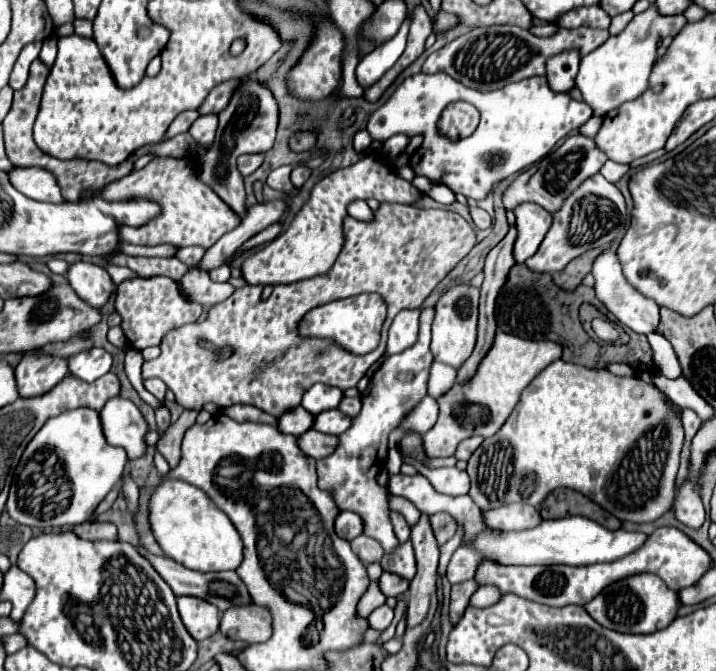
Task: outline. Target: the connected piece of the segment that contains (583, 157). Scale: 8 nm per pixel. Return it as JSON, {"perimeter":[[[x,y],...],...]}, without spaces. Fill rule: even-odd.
{"perimeter":[[[571,134],[557,150],[553,150],[543,160],[539,160],[537,164],[533,164],[525,172],[521,172],[511,182],[511,186],[503,194],[503,204],[507,210],[513,210],[515,206],[519,206],[523,202],[535,202],[549,212],[557,212],[557,208],[561,208],[565,198],[575,188],[579,188],[583,184],[583,180],[597,174],[605,162],[607,162],[607,158],[597,148],[593,138],[587,138],[583,134]]]}

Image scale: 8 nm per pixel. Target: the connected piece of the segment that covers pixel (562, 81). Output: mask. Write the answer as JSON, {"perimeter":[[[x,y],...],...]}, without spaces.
{"perimeter":[[[577,48],[551,56],[545,62],[545,68],[547,68],[545,78],[551,90],[555,90],[557,94],[571,92],[571,88],[575,86],[575,74],[579,70],[579,62],[581,62],[581,54]]]}

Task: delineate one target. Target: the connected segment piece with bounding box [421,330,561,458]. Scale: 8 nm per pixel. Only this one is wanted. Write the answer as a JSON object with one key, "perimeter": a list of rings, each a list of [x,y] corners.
{"perimeter":[[[497,330],[495,342],[491,344],[491,350],[485,354],[483,362],[479,364],[479,370],[475,370],[475,374],[465,384],[455,384],[451,390],[447,390],[447,394],[437,398],[439,418],[435,426],[421,436],[423,454],[427,458],[453,456],[461,440],[471,436],[489,438],[491,434],[495,434],[503,426],[507,416],[513,412],[523,388],[541,370],[545,370],[551,362],[559,358],[561,358],[561,346],[557,342],[523,340]]]}

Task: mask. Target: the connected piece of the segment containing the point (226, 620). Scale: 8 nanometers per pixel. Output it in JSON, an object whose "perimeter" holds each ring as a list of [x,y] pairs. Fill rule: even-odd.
{"perimeter":[[[235,606],[221,616],[221,632],[231,640],[247,644],[271,638],[271,612],[263,606]]]}

